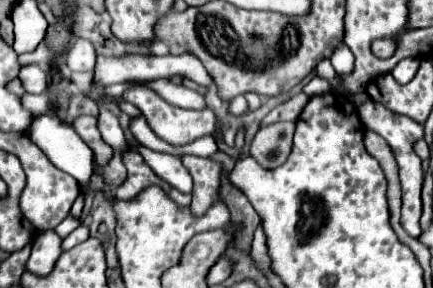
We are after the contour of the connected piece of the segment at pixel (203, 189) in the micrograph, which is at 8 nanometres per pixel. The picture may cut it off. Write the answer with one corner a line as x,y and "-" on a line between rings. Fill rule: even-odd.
181,156
183,166
191,172
195,190
193,190
193,202
191,202
191,214
201,218
211,204
219,202
219,188
221,188
221,170
223,166
211,158
199,158
199,156

